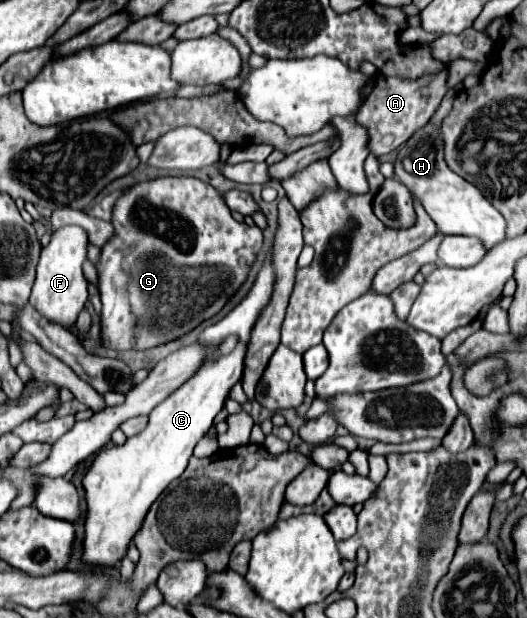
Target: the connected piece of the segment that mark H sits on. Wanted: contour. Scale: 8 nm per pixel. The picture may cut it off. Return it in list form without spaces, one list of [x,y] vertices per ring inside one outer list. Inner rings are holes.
[[[428,123],[424,129],[418,129],[418,133],[414,133],[414,137],[400,147],[394,173],[422,203],[440,233],[478,237],[486,249],[492,249],[506,239],[506,219],[502,213],[498,213],[498,209],[494,209],[494,205],[490,205],[490,201],[486,201],[486,197],[482,197],[472,183],[464,181],[446,167],[442,135],[434,125]]]

